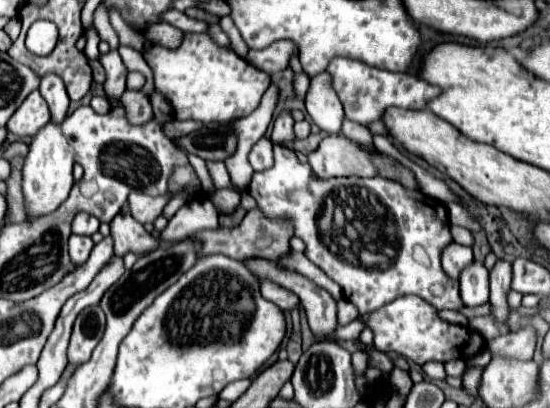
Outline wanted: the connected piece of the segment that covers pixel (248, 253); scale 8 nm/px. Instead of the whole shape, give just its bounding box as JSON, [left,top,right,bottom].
[192,208,290,262]

